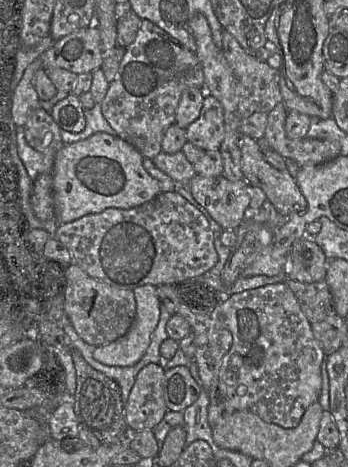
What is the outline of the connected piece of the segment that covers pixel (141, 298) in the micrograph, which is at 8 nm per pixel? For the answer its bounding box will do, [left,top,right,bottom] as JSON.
[93,285,160,367]

